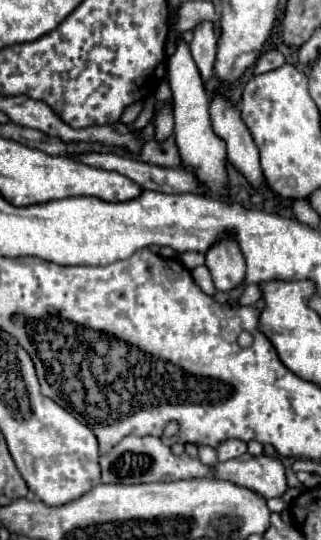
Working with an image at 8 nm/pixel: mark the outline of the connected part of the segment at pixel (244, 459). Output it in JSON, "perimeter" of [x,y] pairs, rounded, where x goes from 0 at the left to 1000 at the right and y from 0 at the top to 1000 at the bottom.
{"perimeter":[[[763,839],[707,857],[682,857],[670,865],[670,883],[726,891],[832,924],[882,920],[882,913],[900,906],[888,861],[875,857],[875,850],[838,843],[788,846]]]}

